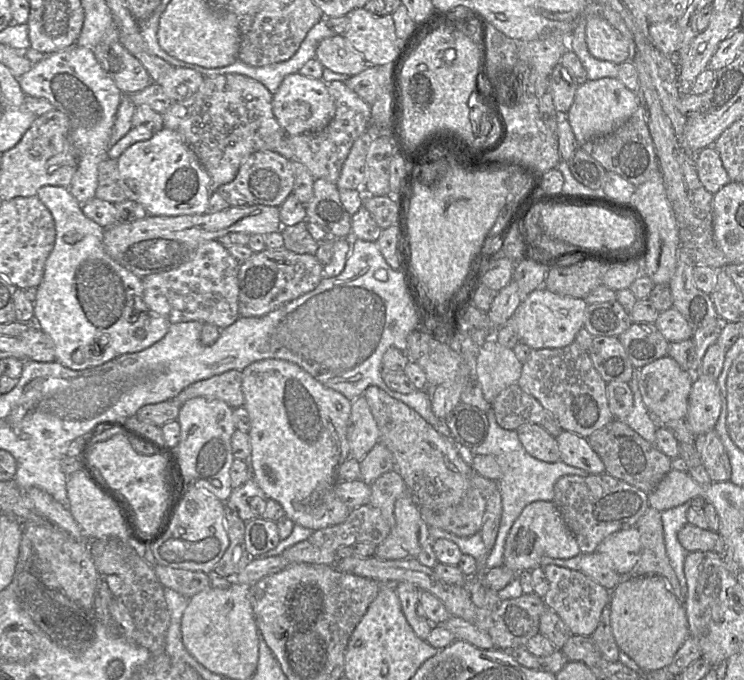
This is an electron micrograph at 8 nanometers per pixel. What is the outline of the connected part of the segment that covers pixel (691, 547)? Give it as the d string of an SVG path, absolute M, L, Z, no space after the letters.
M691 523L685 524L678 532L679 543L687 552L713 551L722 555L726 545L718 532L699 528Z

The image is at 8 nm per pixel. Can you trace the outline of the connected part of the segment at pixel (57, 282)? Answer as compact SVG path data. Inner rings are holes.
M45 185L38 189L36 196L53 217L56 236L45 262L42 280L37 286L33 303L34 322L52 339L56 361L71 370L84 370L123 354L142 351L161 340L169 329L169 322L147 307L142 278L122 267L105 252L104 228L83 214L82 205L68 188Z

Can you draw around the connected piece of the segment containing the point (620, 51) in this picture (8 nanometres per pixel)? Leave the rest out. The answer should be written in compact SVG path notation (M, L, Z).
M602 15L587 18L585 37L593 57L618 65L629 60L627 41Z

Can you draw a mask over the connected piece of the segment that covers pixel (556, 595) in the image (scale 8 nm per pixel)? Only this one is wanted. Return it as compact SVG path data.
M553 564L543 566L548 581L548 590L543 601L567 625L572 635L590 637L596 630L601 613L610 601L610 591L579 570Z

